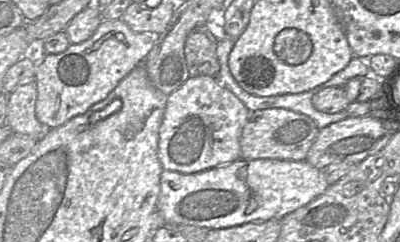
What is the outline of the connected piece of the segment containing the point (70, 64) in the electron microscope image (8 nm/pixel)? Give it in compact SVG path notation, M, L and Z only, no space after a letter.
M122 19L103 20L88 40L71 44L62 53L48 54L34 75L37 85L35 114L44 125L44 131L64 125L104 100L122 79L143 64L159 35L133 32Z

